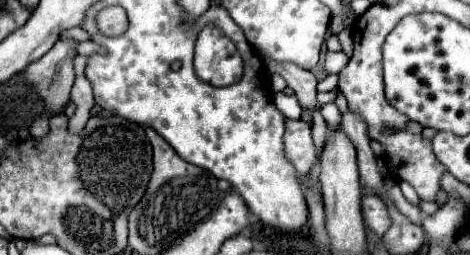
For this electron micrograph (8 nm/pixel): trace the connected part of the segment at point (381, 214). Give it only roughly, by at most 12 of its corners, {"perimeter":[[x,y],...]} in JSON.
{"perimeter":[[362,198],[364,224],[376,238],[390,226],[382,198]]}

